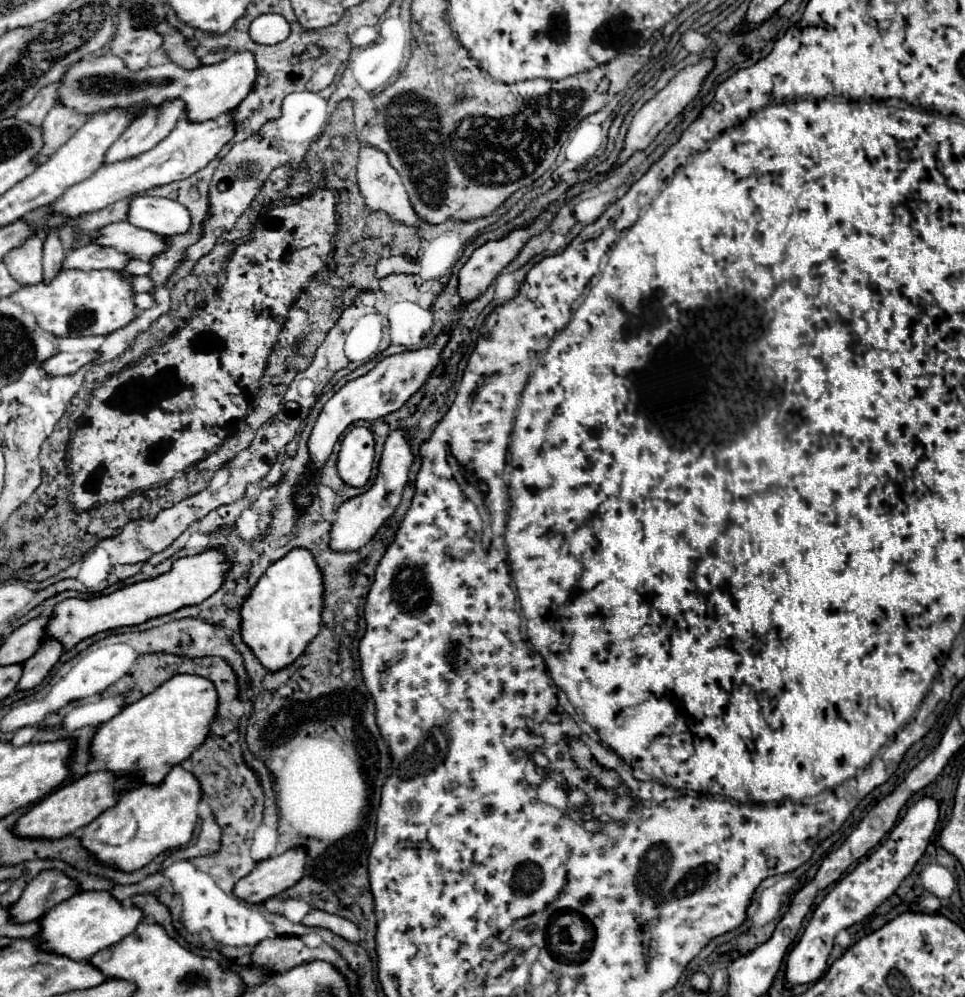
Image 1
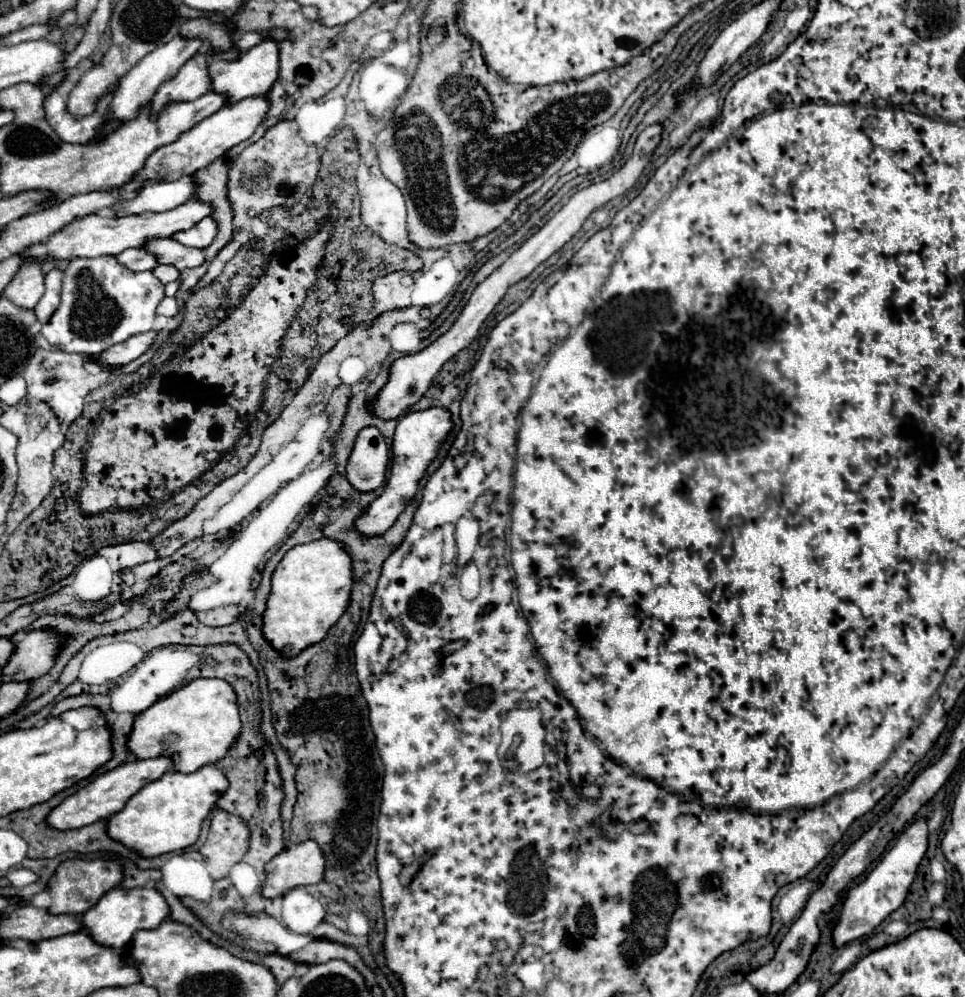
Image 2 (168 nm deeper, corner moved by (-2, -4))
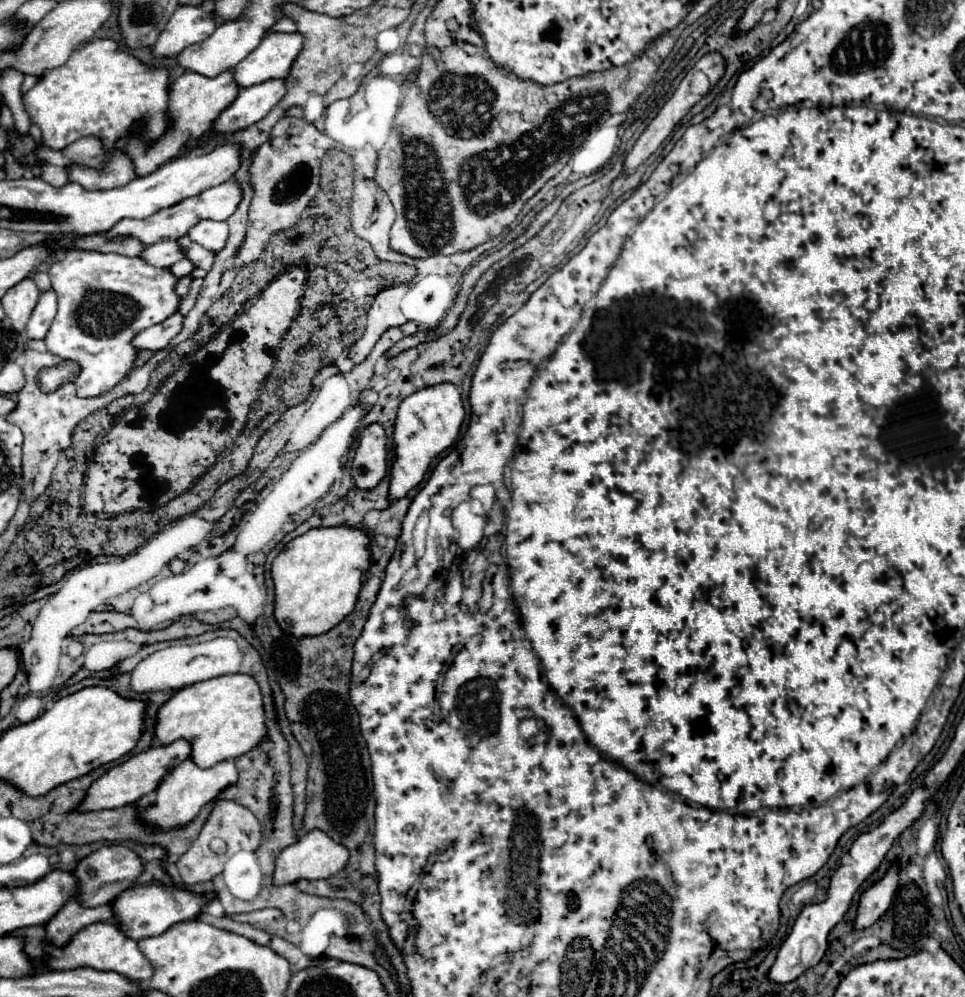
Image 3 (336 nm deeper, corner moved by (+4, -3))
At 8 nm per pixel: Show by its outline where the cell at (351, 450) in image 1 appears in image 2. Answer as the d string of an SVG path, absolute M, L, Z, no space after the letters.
M365 427L359 431L347 461L347 481L357 491L375 491L387 473L387 443L379 429Z

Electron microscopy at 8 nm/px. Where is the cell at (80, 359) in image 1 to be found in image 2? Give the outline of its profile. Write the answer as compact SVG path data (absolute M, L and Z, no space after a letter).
M147 331L147 333L135 335L135 337L131 337L131 339L123 341L123 343L111 345L103 353L95 355L95 359L103 367L119 367L119 365L125 365L125 363L137 359L141 353L145 353L151 347L153 339L155 339L155 331Z

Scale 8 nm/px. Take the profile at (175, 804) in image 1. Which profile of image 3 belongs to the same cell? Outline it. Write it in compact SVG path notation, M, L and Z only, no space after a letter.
M187 758L177 768L173 768L169 772L169 776L165 776L165 780L159 784L155 804L147 806L149 816L153 816L153 820L161 820L161 824L187 824L189 820L193 820L193 816L197 816L197 812L207 802L217 798L225 788L233 786L237 782L237 778L239 778L239 772L237 772L233 760L223 760L223 762L217 762L215 766L203 770L191 758Z

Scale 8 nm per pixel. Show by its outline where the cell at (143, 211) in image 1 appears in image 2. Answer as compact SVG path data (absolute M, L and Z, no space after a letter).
M205 217L203 221L199 221L197 225L193 225L191 229L173 233L173 239L179 241L181 245L203 249L203 247L207 247L207 245L213 241L215 233L217 233L217 225L215 225L215 221L213 221L211 217Z

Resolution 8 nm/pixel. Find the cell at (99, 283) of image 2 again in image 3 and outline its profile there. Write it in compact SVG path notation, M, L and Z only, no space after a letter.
M69 250L49 268L57 294L57 316L45 336L51 354L81 366L75 380L79 398L105 396L127 378L139 356L131 340L145 328L161 324L179 310L181 296L175 292L177 276L169 268L157 268L141 258Z

